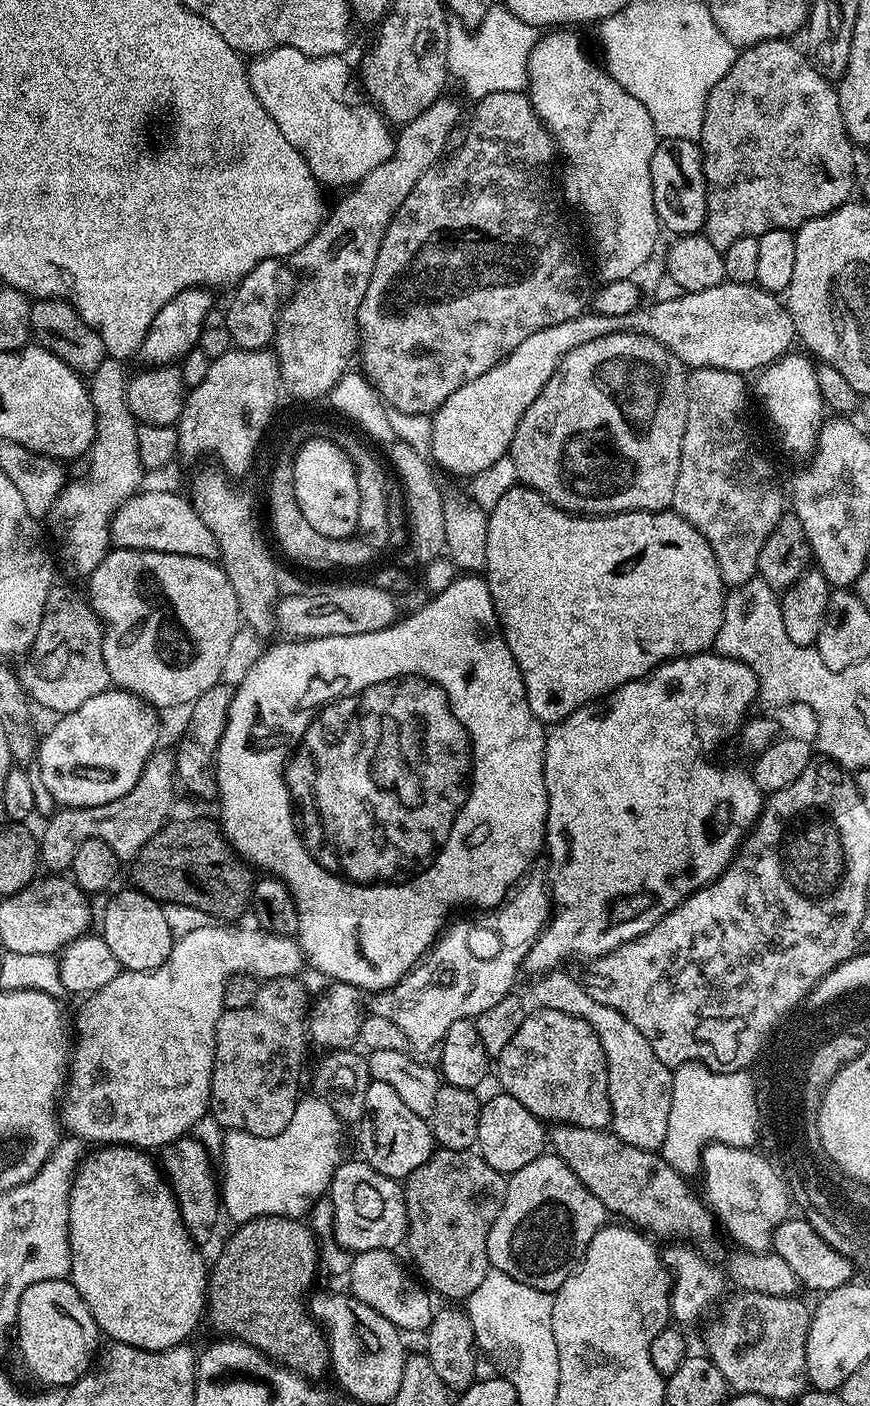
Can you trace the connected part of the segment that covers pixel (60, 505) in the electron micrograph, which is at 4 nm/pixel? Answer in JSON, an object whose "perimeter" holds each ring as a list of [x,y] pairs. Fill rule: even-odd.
{"perimeter":[[[112,357],[105,360],[98,370],[91,373],[88,385],[91,394],[91,402],[95,408],[96,438],[88,452],[88,470],[82,482],[67,483],[60,492],[59,498],[52,504],[52,508],[46,518],[50,522],[50,530],[54,538],[52,541],[54,552],[60,567],[70,576],[86,578],[101,564],[102,558],[107,556],[110,550],[110,524],[115,513],[133,495],[141,489],[144,471],[141,466],[141,455],[138,454],[138,425],[130,414],[127,400],[127,377],[124,376],[123,363]]]}

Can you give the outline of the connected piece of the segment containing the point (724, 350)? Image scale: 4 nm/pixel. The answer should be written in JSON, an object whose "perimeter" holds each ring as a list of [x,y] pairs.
{"perimeter":[[[725,282],[718,286],[710,286],[710,290],[675,295],[669,300],[658,301],[653,308],[641,306],[635,312],[625,316],[585,314],[570,318],[566,322],[558,322],[558,326],[550,326],[530,334],[526,342],[522,342],[513,352],[508,353],[500,363],[493,366],[486,374],[469,380],[461,388],[454,390],[454,394],[450,394],[450,398],[446,398],[446,402],[436,409],[434,413],[436,425],[432,428],[431,459],[456,476],[471,478],[509,455],[512,434],[522,414],[530,406],[530,402],[538,398],[542,386],[550,382],[550,378],[555,374],[565,354],[586,342],[594,342],[594,338],[602,338],[606,334],[625,330],[643,332],[644,335],[652,336],[658,342],[662,342],[662,346],[666,346],[666,350],[670,350],[689,369],[717,368],[741,374],[759,373],[785,355],[791,349],[788,347],[791,346],[792,340],[794,344],[797,339],[796,327],[781,297],[756,284]]]}

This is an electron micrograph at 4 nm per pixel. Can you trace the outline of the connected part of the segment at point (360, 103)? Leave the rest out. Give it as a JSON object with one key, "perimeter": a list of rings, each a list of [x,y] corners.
{"perimeter":[[[280,47],[274,51],[266,52],[257,55],[247,65],[248,81],[251,89],[254,90],[255,97],[262,103],[263,108],[272,117],[274,122],[277,122],[282,136],[302,154],[302,158],[310,166],[312,177],[321,185],[327,186],[329,184],[332,188],[343,189],[345,186],[355,186],[360,183],[362,178],[366,178],[366,174],[370,174],[370,170],[374,170],[374,166],[382,166],[382,162],[386,162],[393,154],[393,146],[395,144],[395,137],[387,120],[381,115],[379,109],[365,96],[365,93],[359,88],[356,83],[353,71],[350,72],[349,66],[343,61],[344,58],[339,56],[308,56],[302,54],[301,51],[294,50],[293,47]]]}

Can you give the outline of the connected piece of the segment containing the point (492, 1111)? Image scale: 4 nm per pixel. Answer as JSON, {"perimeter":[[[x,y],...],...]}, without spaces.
{"perimeter":[[[503,1090],[497,1093],[497,1096],[481,1103],[476,1148],[480,1157],[490,1166],[494,1166],[494,1170],[511,1174],[522,1170],[522,1166],[527,1166],[529,1162],[534,1162],[534,1158],[545,1155],[546,1128],[538,1117],[530,1114],[526,1106],[522,1106],[522,1102],[518,1102],[518,1098]]]}

